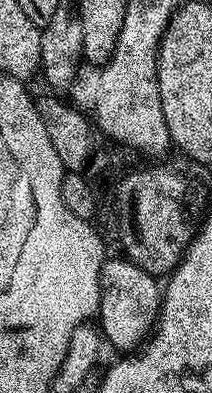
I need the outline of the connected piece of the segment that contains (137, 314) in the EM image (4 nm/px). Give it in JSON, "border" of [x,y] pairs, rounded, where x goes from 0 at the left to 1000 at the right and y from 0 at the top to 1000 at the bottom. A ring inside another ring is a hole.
{"border":[[[604,656],[571,662],[491,659],[486,692],[467,700],[467,789],[458,824],[509,878],[542,875],[561,901],[618,901],[689,868],[731,842],[731,819],[750,809],[759,771],[759,723],[736,705],[712,702],[665,677],[646,677]]]}

